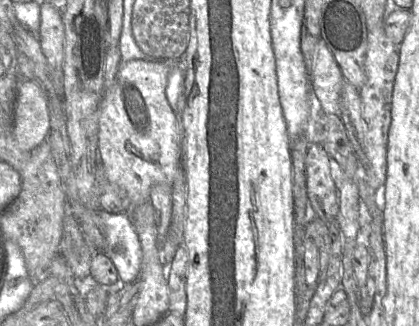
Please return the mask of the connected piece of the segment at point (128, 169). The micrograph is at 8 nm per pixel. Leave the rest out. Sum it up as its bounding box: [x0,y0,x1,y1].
[98,60,180,211]

